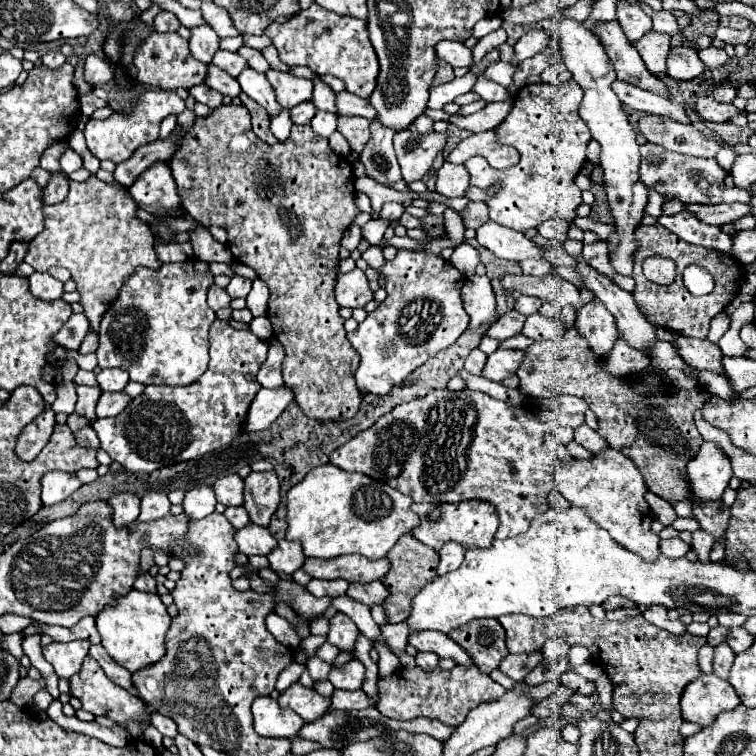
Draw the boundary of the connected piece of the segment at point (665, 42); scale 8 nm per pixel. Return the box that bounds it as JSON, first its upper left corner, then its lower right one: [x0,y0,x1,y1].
[634,32,670,76]

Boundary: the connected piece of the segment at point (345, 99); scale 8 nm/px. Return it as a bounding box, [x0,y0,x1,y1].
[336,92,376,120]

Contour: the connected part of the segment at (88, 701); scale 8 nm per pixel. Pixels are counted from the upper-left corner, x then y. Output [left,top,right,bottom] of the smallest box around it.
[70,658,150,738]

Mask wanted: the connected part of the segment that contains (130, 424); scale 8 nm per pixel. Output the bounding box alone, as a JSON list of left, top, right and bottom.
[92,320,268,472]

